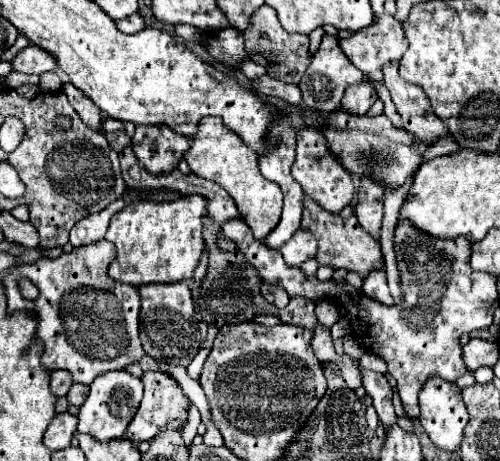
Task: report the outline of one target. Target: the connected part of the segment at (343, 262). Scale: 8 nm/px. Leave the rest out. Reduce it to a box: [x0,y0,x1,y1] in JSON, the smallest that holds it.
[302,198,384,278]

